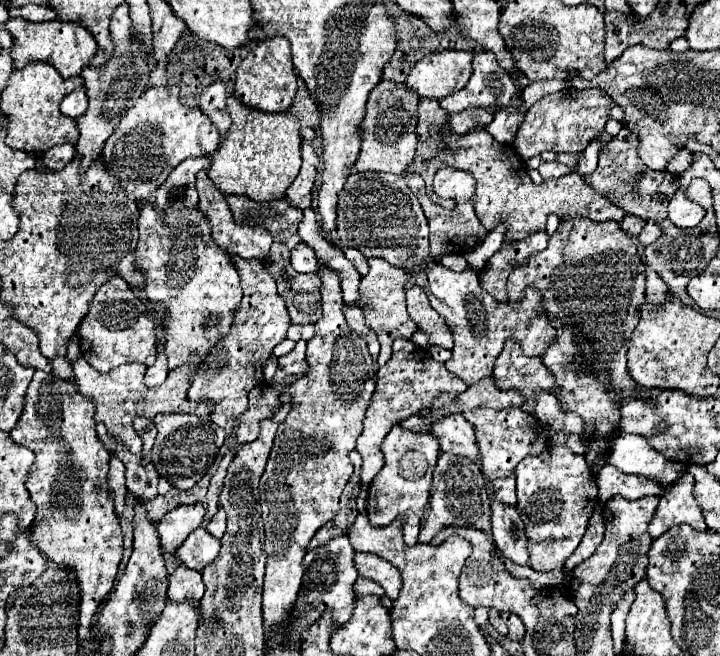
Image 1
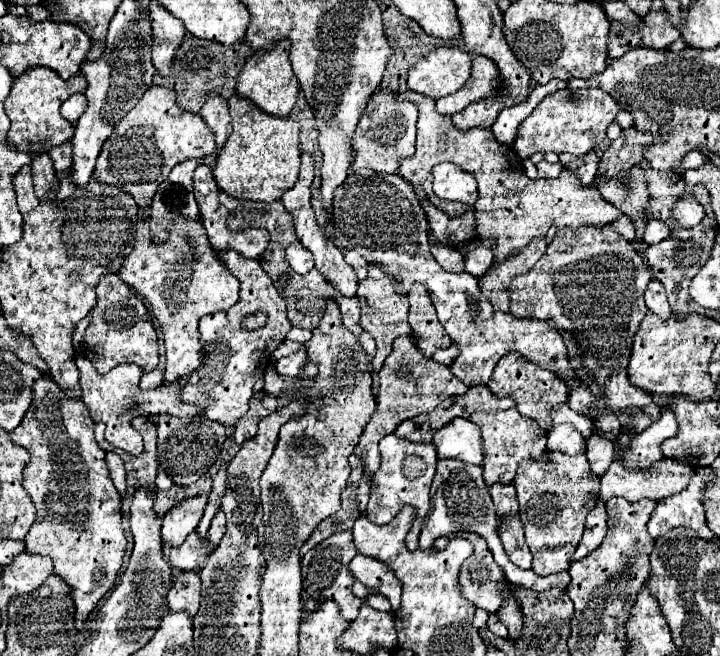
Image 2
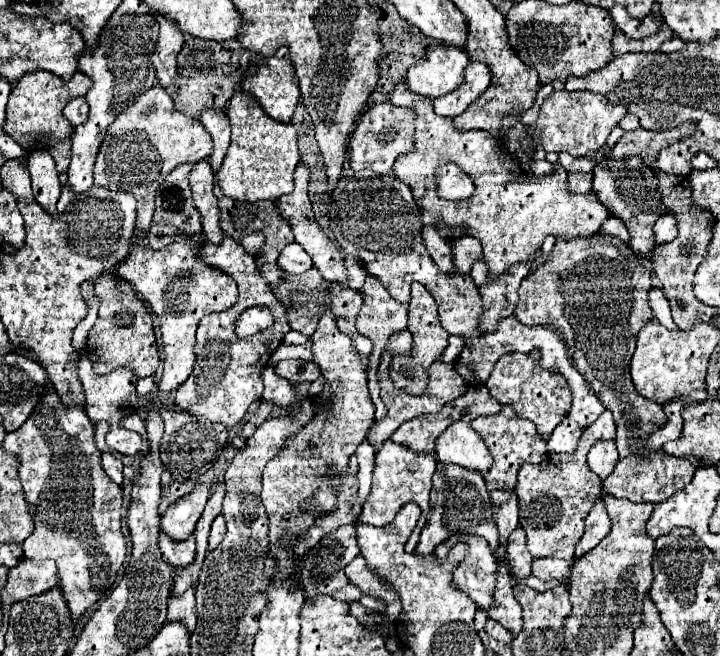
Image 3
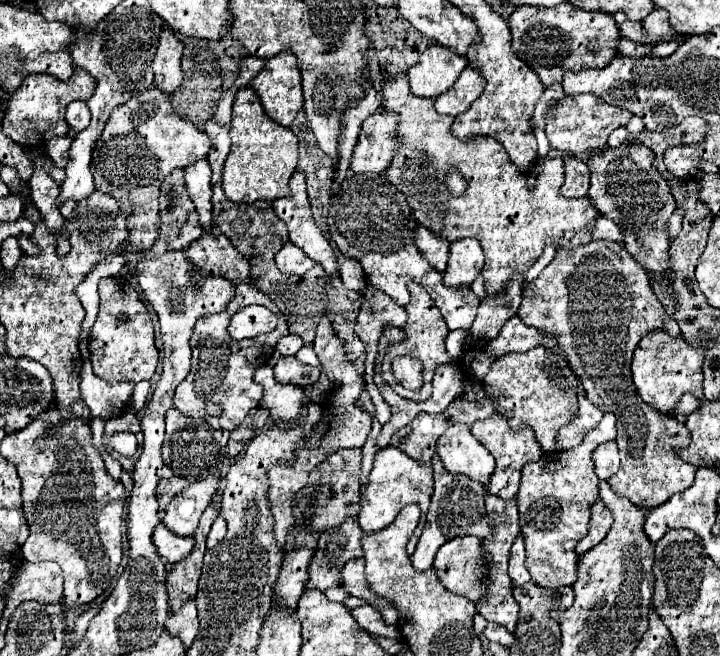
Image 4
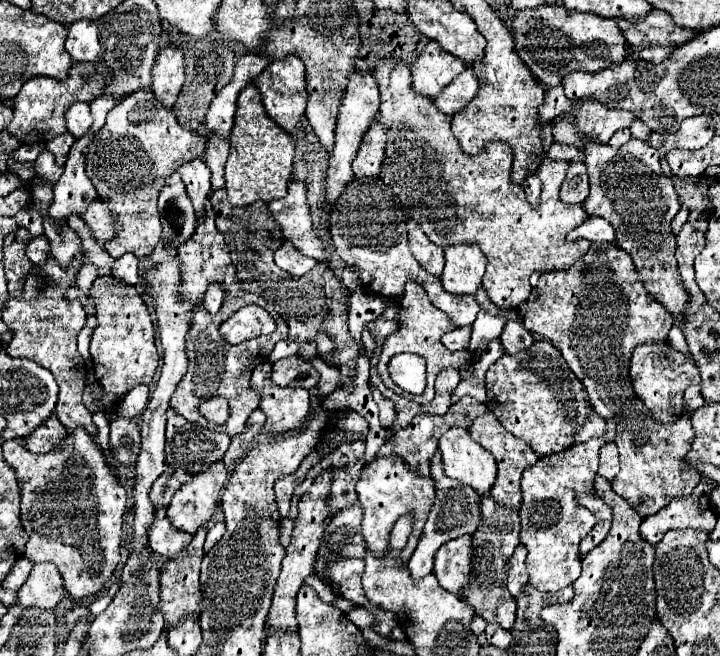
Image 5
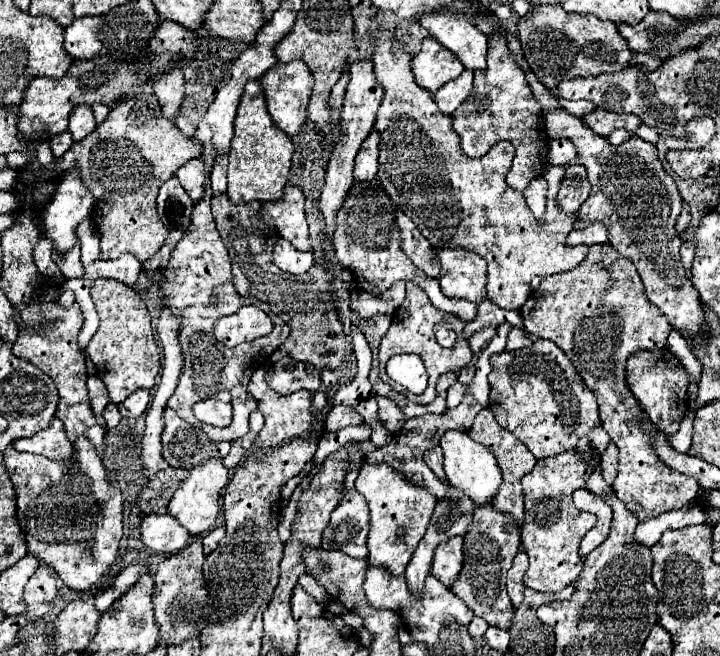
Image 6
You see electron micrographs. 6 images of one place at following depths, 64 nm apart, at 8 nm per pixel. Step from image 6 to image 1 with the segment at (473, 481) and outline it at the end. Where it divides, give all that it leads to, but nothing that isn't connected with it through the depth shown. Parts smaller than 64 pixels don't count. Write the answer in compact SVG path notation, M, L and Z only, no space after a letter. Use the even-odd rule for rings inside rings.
M450 414L432 426L432 434L440 442L440 450L478 462L478 444L474 428L462 414Z

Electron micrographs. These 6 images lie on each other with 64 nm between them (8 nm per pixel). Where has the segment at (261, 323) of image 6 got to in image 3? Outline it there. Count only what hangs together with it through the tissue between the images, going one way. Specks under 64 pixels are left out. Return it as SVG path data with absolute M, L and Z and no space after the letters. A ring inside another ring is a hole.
M252 306L246 312L242 312L242 316L236 318L236 336L240 336L240 338L254 336L256 332L270 328L272 324L274 324L274 316L272 316L270 308Z

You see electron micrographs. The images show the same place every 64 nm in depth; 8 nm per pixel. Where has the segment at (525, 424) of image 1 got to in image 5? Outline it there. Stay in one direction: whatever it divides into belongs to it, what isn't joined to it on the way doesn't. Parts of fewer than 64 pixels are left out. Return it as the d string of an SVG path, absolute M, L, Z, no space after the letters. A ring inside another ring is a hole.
M486 412L484 416L478 416L474 420L474 424L470 426L470 436L482 444L488 452L492 452L492 456L496 458L498 462L498 480L490 492L492 500L500 506L506 506L506 508L512 508L512 510L520 510L520 504L522 504L522 490L520 490L520 478L522 478L522 472L536 464L538 456L534 454L534 450L520 438L512 436L508 430L504 430L504 426L500 426L500 422L496 420L496 416L492 412Z

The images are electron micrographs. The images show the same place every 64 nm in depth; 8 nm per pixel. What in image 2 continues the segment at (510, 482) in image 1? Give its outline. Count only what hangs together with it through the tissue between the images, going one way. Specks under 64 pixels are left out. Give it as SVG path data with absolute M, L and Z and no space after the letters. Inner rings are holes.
M494 484L490 488L490 496L496 508L496 516L502 518L514 518L518 514L518 500L516 490L512 484Z

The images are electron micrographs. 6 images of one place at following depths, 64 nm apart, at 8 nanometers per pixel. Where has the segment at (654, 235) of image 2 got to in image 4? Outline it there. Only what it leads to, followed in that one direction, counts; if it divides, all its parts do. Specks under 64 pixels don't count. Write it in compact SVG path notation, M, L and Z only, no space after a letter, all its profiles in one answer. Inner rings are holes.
M676 210L676 212L670 216L670 220L668 220L668 232L670 232L670 238L676 238L676 236L678 236L680 228L682 228L682 218L684 218L684 214L682 214L680 210Z

